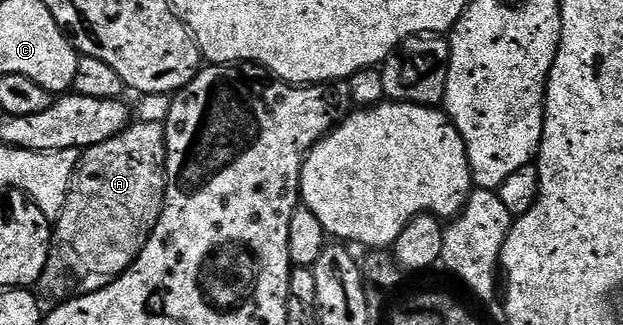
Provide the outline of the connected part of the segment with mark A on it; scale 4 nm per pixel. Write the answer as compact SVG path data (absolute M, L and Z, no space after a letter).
M135 121L117 137L86 148L80 154L79 166L71 178L71 191L67 195L65 209L61 217L54 220L49 257L38 286L44 287L55 301L66 301L97 293L126 273L140 251L145 249L163 212L167 192L166 165L167 129L161 123Z

